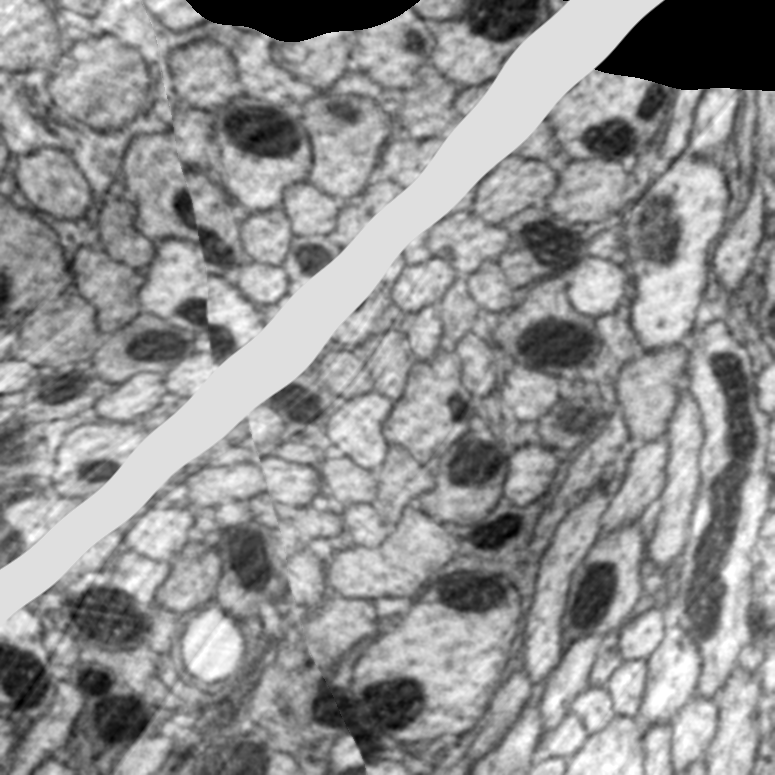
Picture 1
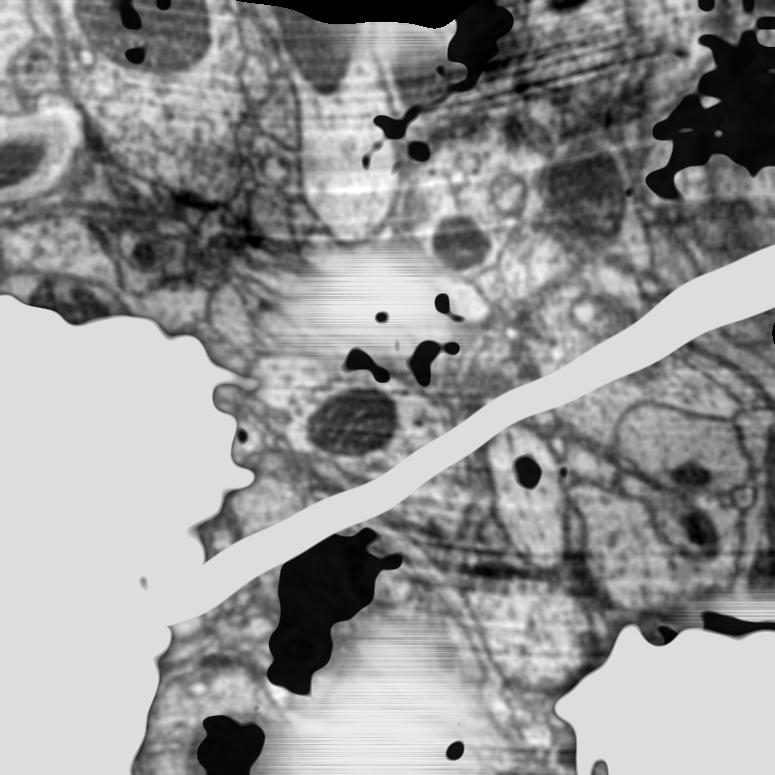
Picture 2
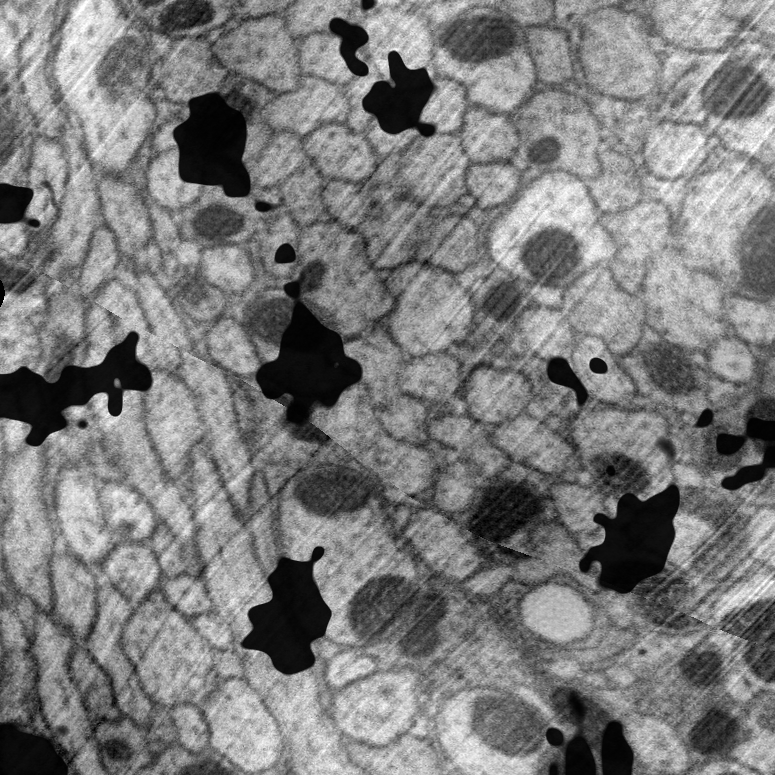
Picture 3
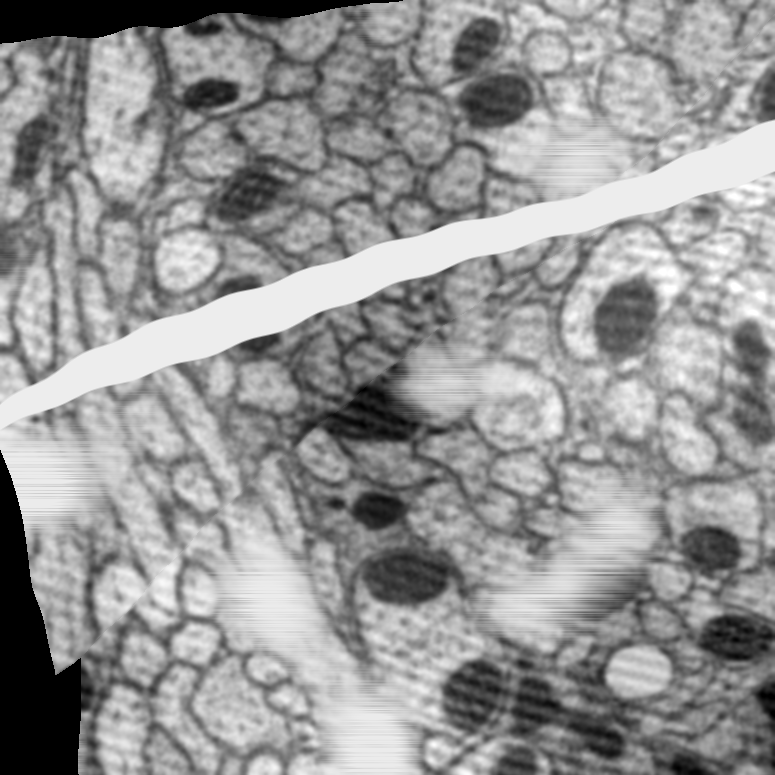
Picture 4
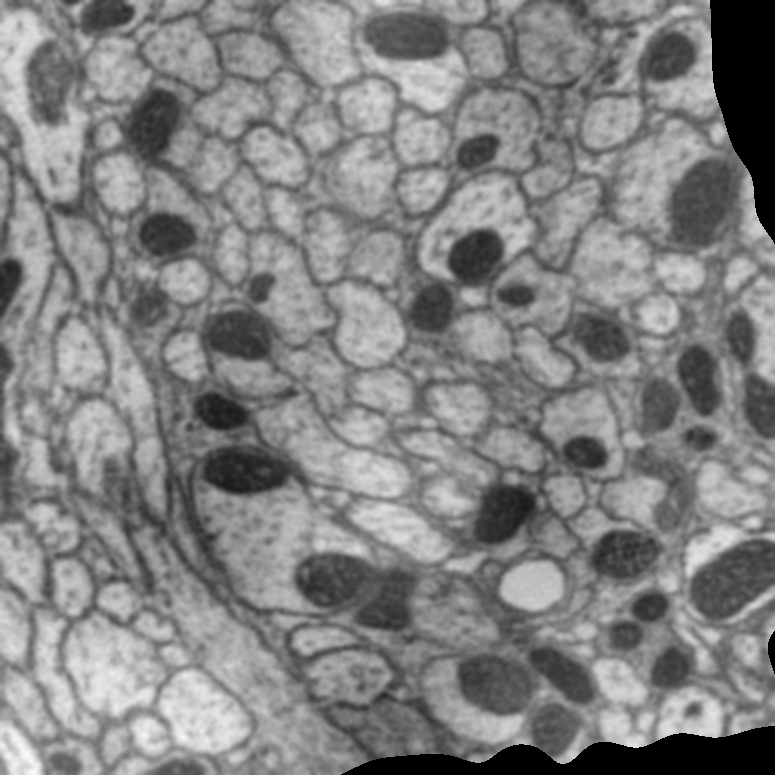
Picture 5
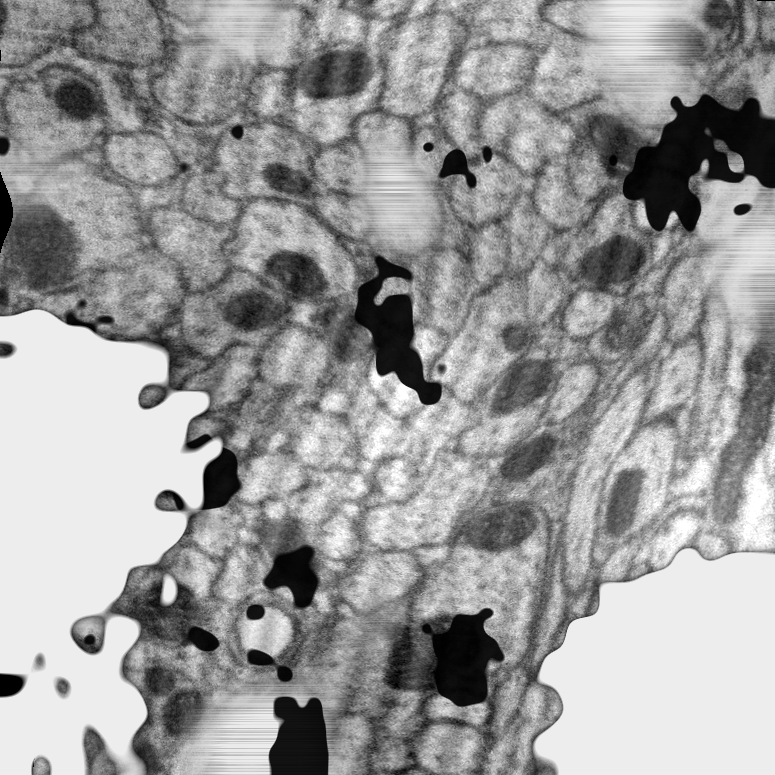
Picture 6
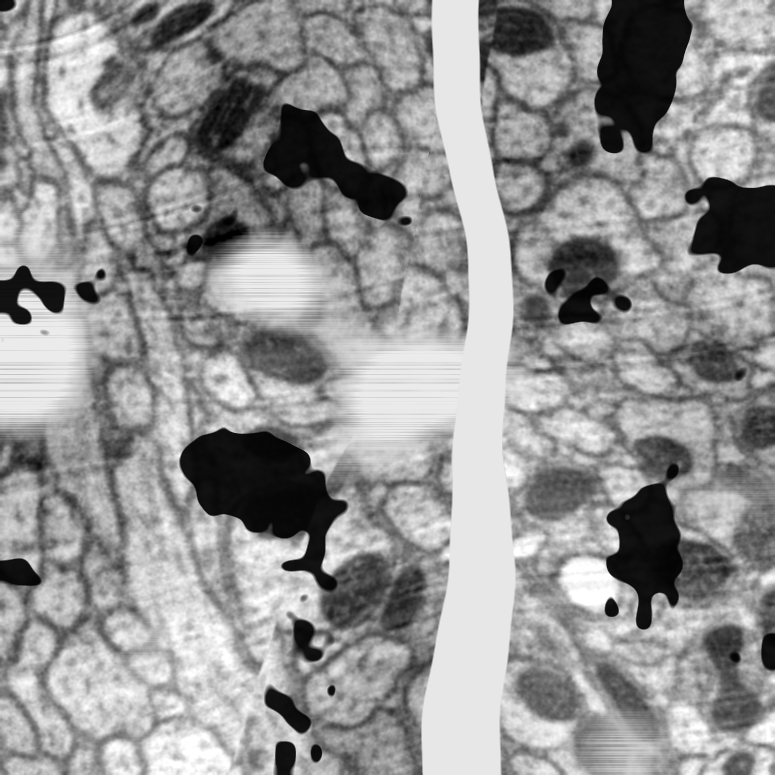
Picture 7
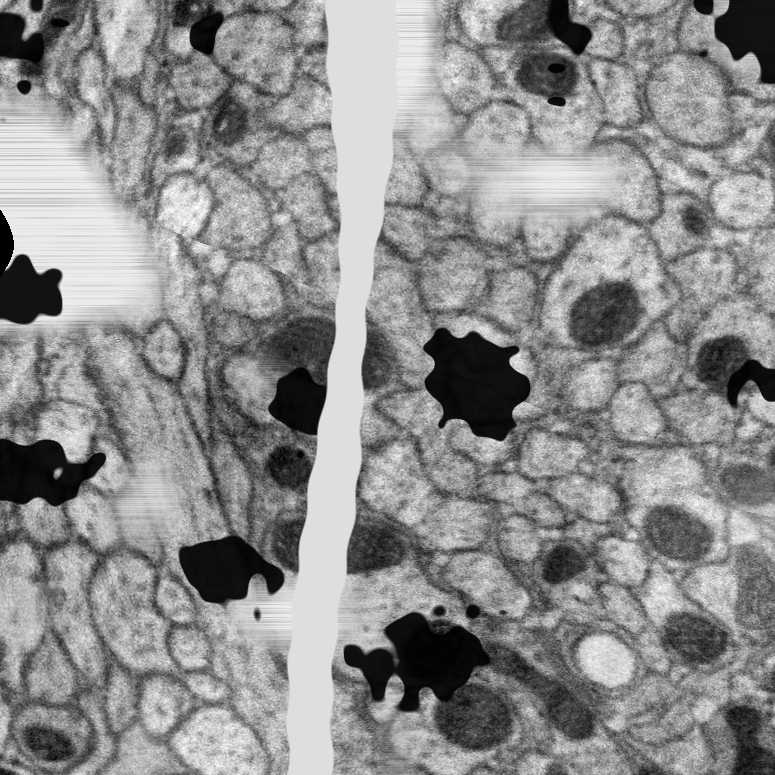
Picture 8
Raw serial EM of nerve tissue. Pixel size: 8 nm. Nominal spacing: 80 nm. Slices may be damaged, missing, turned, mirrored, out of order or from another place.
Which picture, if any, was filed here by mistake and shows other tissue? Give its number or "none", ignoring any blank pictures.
2

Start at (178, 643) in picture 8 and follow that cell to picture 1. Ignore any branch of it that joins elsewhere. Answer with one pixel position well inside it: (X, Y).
(565, 739)

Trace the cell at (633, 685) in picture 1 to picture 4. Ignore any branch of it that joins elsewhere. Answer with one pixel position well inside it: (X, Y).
(198, 642)

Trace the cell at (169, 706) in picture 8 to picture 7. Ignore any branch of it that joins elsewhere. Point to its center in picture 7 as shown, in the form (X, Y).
(122, 762)

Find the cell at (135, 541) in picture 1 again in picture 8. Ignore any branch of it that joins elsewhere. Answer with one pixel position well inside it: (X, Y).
(626, 562)

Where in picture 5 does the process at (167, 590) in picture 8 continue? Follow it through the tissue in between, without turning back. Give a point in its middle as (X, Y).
(123, 601)

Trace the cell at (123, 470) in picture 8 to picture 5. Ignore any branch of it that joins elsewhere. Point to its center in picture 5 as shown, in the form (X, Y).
(60, 534)

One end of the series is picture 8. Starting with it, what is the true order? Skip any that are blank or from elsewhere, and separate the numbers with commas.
8, 4, 7, 3, 5, 6, 1

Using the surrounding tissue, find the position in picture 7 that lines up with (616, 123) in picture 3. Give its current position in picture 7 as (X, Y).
(663, 125)

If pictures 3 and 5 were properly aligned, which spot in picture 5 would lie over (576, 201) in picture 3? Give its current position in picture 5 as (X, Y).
(502, 196)

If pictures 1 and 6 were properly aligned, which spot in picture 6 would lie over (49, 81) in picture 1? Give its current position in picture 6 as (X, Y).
(151, 79)

